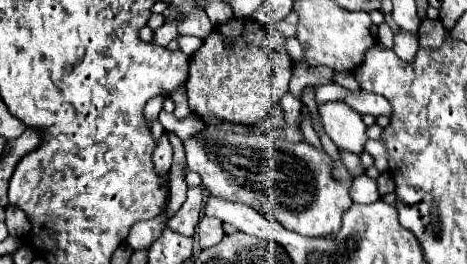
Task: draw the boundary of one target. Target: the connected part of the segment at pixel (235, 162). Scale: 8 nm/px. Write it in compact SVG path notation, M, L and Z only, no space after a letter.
M204 127L200 133L188 137L184 141L186 149L186 163L190 171L200 173L202 183L210 193L218 197L226 197L228 201L244 201L252 205L256 211L262 211L284 229L294 231L304 237L328 237L340 231L342 215L352 205L348 195L350 181L338 181L332 177L332 159L324 153L314 149L308 143L288 143L286 139L278 139L272 133L230 133L222 129L208 129Z

